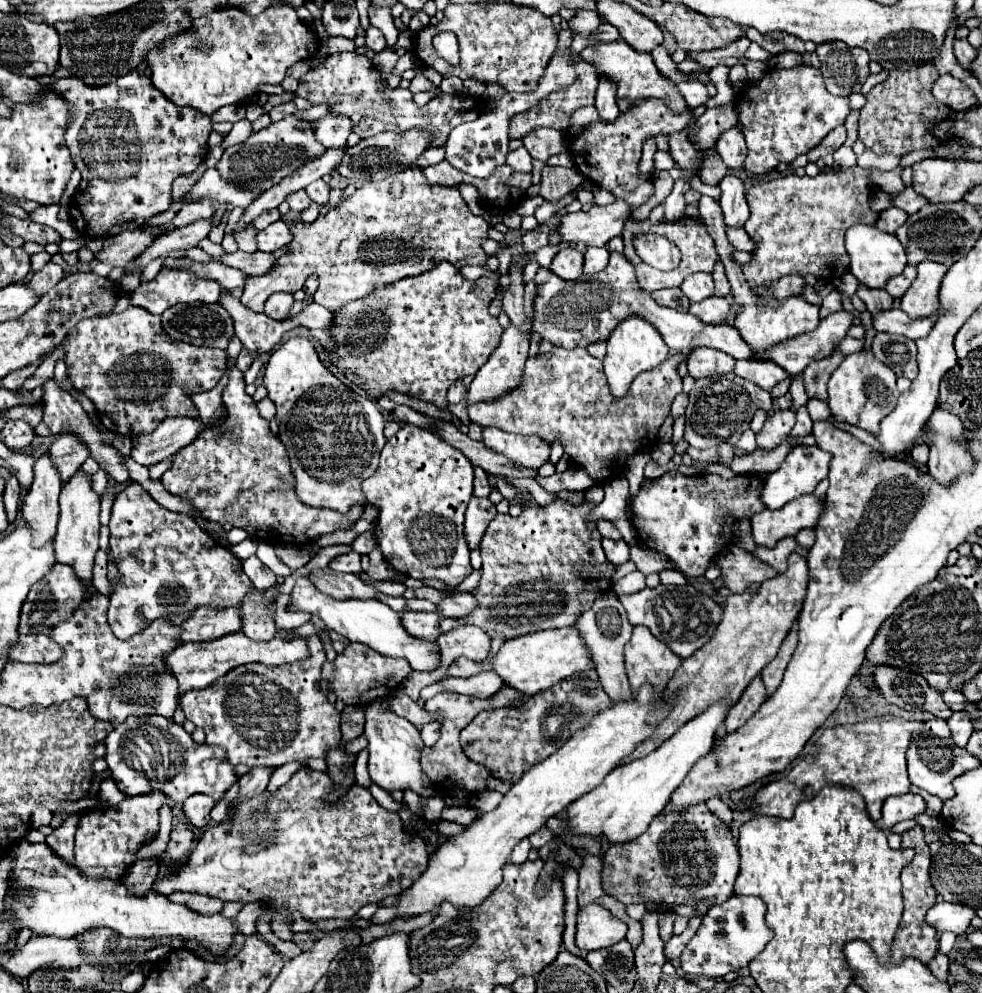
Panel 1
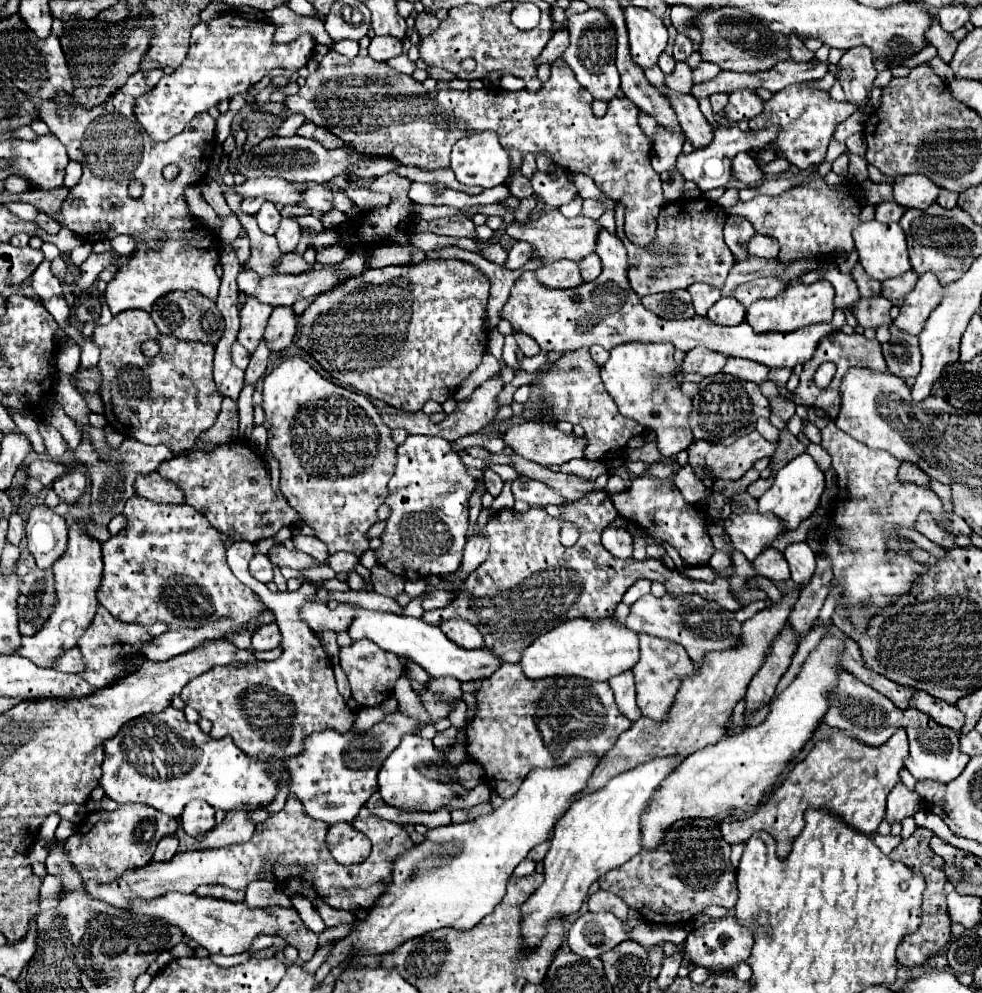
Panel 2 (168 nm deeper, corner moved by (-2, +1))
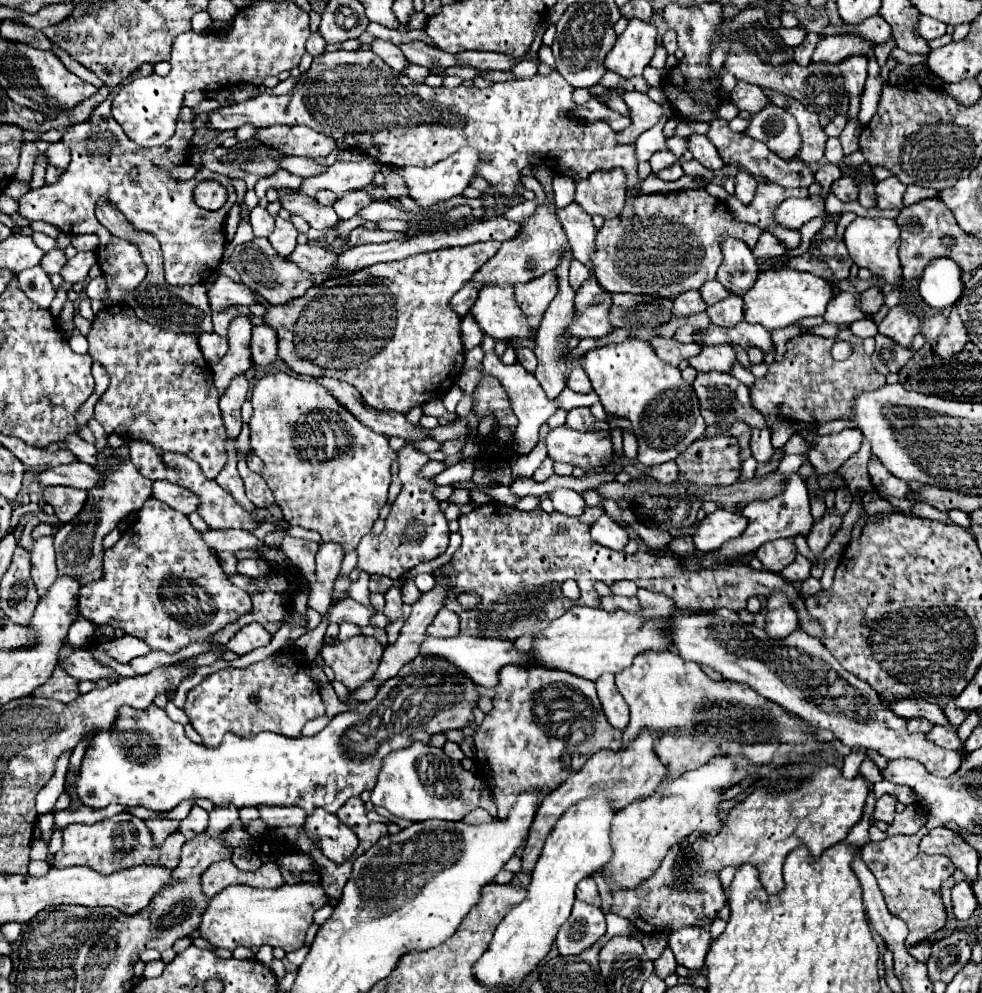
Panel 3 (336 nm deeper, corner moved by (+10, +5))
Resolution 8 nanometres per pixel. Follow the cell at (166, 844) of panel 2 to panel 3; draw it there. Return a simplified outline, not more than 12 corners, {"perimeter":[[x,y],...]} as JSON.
{"perimeter":[[148,818],[146,826],[160,844],[178,830],[178,820]]}

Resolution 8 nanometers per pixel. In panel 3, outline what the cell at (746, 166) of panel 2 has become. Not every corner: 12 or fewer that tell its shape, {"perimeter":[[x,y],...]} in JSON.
{"perimeter":[[740,170],[736,176],[736,198],[750,204],[756,186],[752,174]]}

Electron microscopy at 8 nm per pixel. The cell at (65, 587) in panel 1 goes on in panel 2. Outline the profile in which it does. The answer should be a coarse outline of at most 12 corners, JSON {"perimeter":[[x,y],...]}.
{"perimeter":[[22,546],[20,632],[36,634],[56,604],[54,574]]}

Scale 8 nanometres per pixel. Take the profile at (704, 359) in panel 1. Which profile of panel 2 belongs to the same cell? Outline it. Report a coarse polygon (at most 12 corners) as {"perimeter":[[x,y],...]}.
{"perimeter":[[692,348],[682,372],[718,374],[728,358],[708,348]]}

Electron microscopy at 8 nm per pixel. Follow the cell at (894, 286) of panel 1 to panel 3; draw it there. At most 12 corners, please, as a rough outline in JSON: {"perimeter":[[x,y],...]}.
{"perimeter":[[878,286],[860,294],[860,308],[872,316],[884,304]]}

